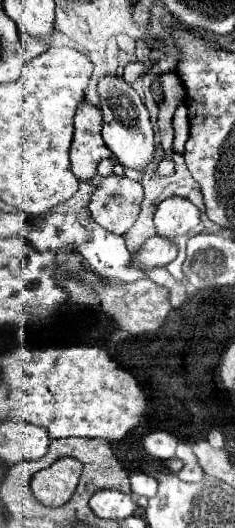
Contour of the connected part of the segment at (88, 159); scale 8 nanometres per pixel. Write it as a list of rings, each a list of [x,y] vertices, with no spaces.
[[[83,102],[75,114],[75,136],[69,148],[71,170],[79,180],[91,180],[103,158],[113,158],[101,138],[101,114],[97,106]]]

